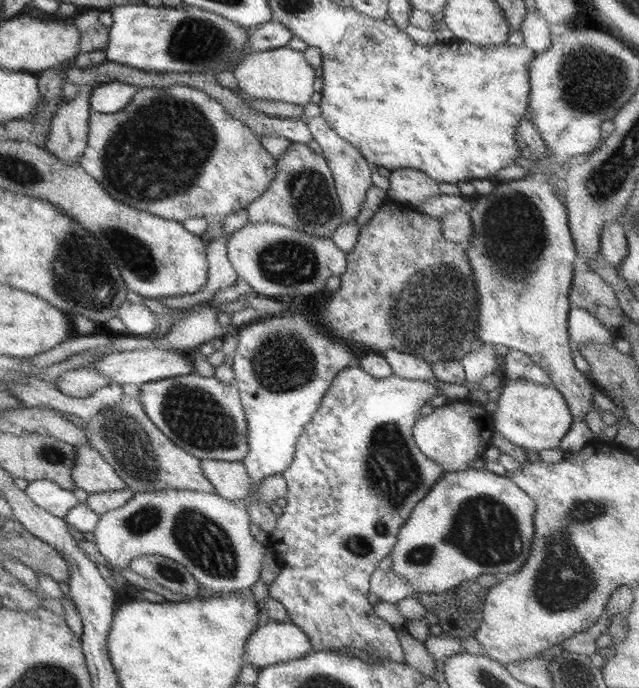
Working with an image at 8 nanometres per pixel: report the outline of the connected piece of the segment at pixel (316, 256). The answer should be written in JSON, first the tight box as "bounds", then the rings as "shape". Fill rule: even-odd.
{"bounds":[226,222,347,298],"shape":[[[273,222],[245,225],[229,236],[226,246],[228,260],[232,263],[234,271],[238,272],[239,280],[246,281],[254,290],[254,294],[262,297],[289,296],[299,298],[312,296],[325,288],[328,278],[331,276],[340,277],[347,268],[347,254],[336,247],[331,238],[306,236],[303,232]]]}

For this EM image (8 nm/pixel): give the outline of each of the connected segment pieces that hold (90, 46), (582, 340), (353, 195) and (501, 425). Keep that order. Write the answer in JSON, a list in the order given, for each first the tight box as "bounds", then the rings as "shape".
[{"bounds":[72,8,109,53],"shape":[[[85,8],[80,9],[72,18],[81,32],[79,49],[82,53],[102,50],[108,46],[109,28],[100,22],[101,13],[97,9]]]},{"bounds":[568,306,615,351],"shape":[[[573,306],[568,316],[568,334],[573,351],[588,342],[602,346],[614,346],[615,343],[612,333],[599,320],[586,310]]]},{"bounds":[304,118,374,224],"shape":[[[304,118],[305,123],[310,129],[313,139],[318,142],[322,148],[322,156],[326,159],[330,167],[339,201],[341,202],[341,213],[343,224],[357,218],[365,203],[366,192],[373,186],[371,179],[374,169],[369,162],[362,156],[362,153],[351,143],[340,138],[330,127],[324,118]]]},{"bounds":[490,380,574,451],"shape":[[[504,380],[497,392],[498,408],[490,416],[495,432],[503,434],[512,444],[534,451],[554,449],[572,426],[574,418],[563,394],[552,385],[530,381]]]}]

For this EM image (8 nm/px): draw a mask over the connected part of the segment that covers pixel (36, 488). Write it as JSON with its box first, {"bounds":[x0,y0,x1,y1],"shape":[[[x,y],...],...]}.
{"bounds":[25,479,80,519],"shape":[[[42,479],[28,483],[25,493],[36,506],[61,519],[70,508],[80,503],[71,490],[64,490],[51,480]]]}

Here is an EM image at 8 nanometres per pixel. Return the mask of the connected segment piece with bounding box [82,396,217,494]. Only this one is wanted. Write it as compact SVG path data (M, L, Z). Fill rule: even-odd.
M123 396L122 401L114 407L104 409L102 413L94 415L86 420L87 426L82 428L85 436L93 442L93 445L102 453L102 456L113 466L117 475L135 493L150 492L152 490L192 490L202 493L216 493L217 490L206 478L201 467L201 460L193 454L176 446L158 427L146 417L138 396Z

